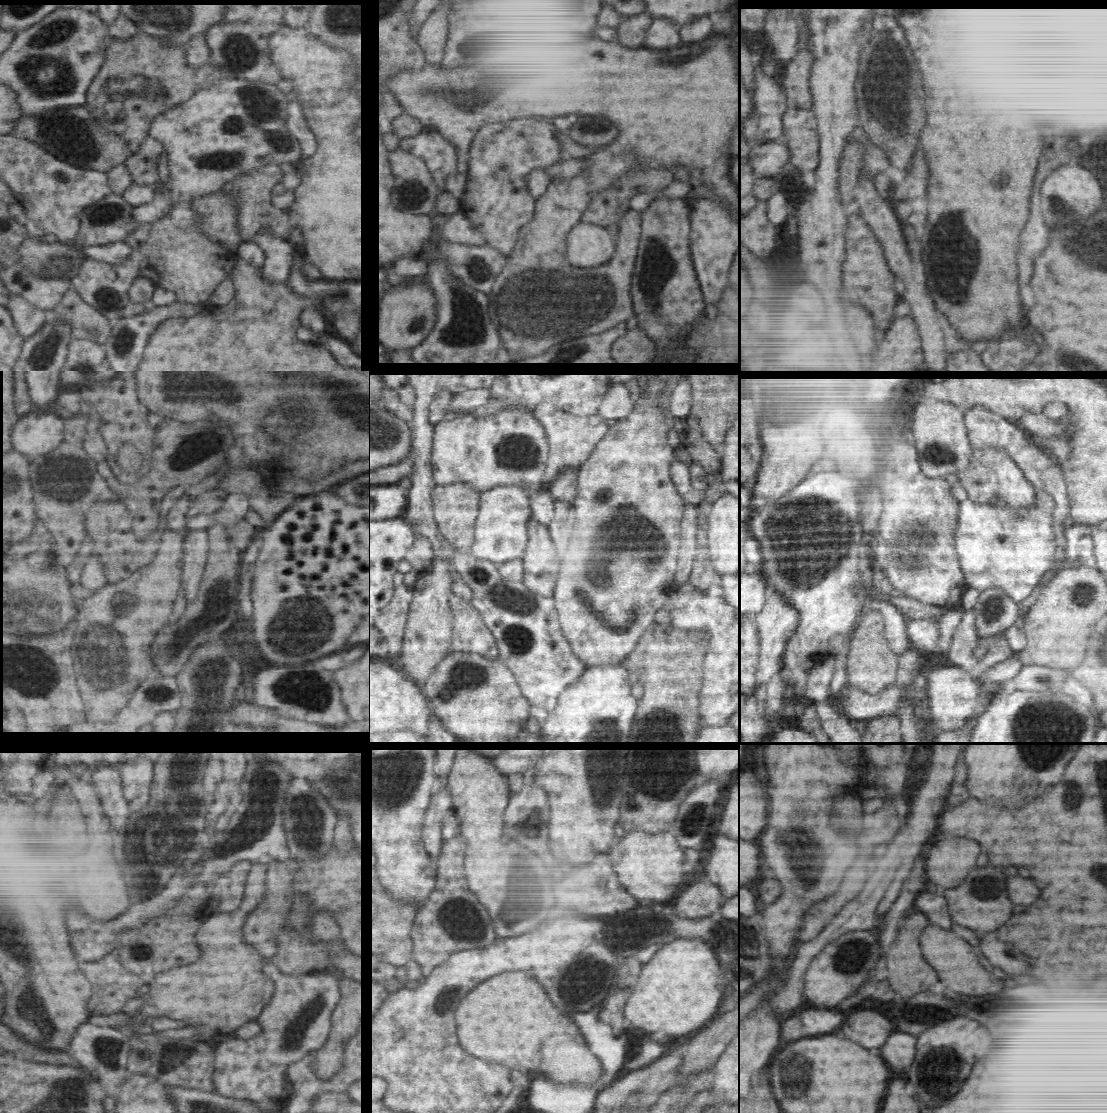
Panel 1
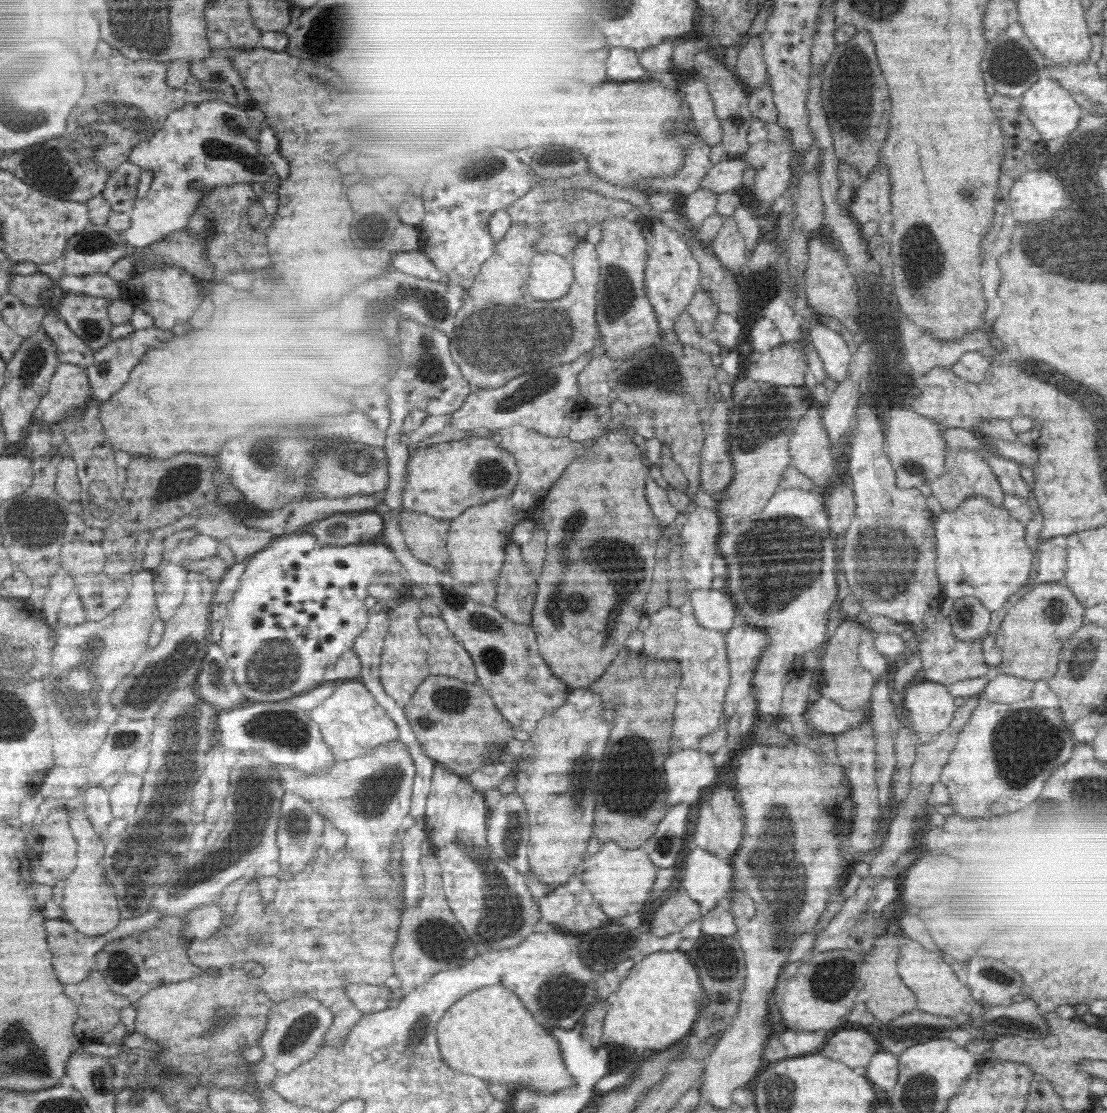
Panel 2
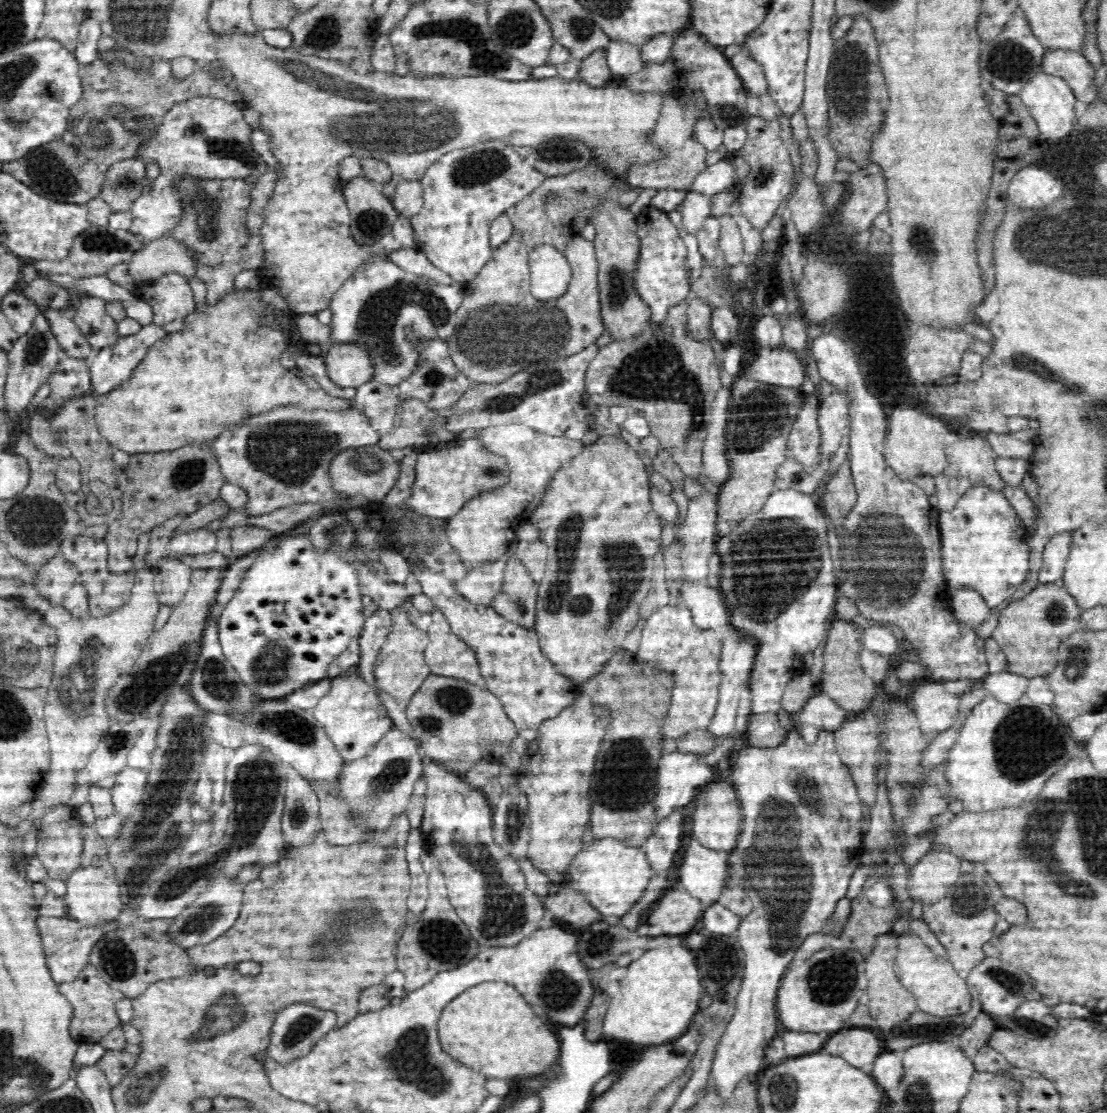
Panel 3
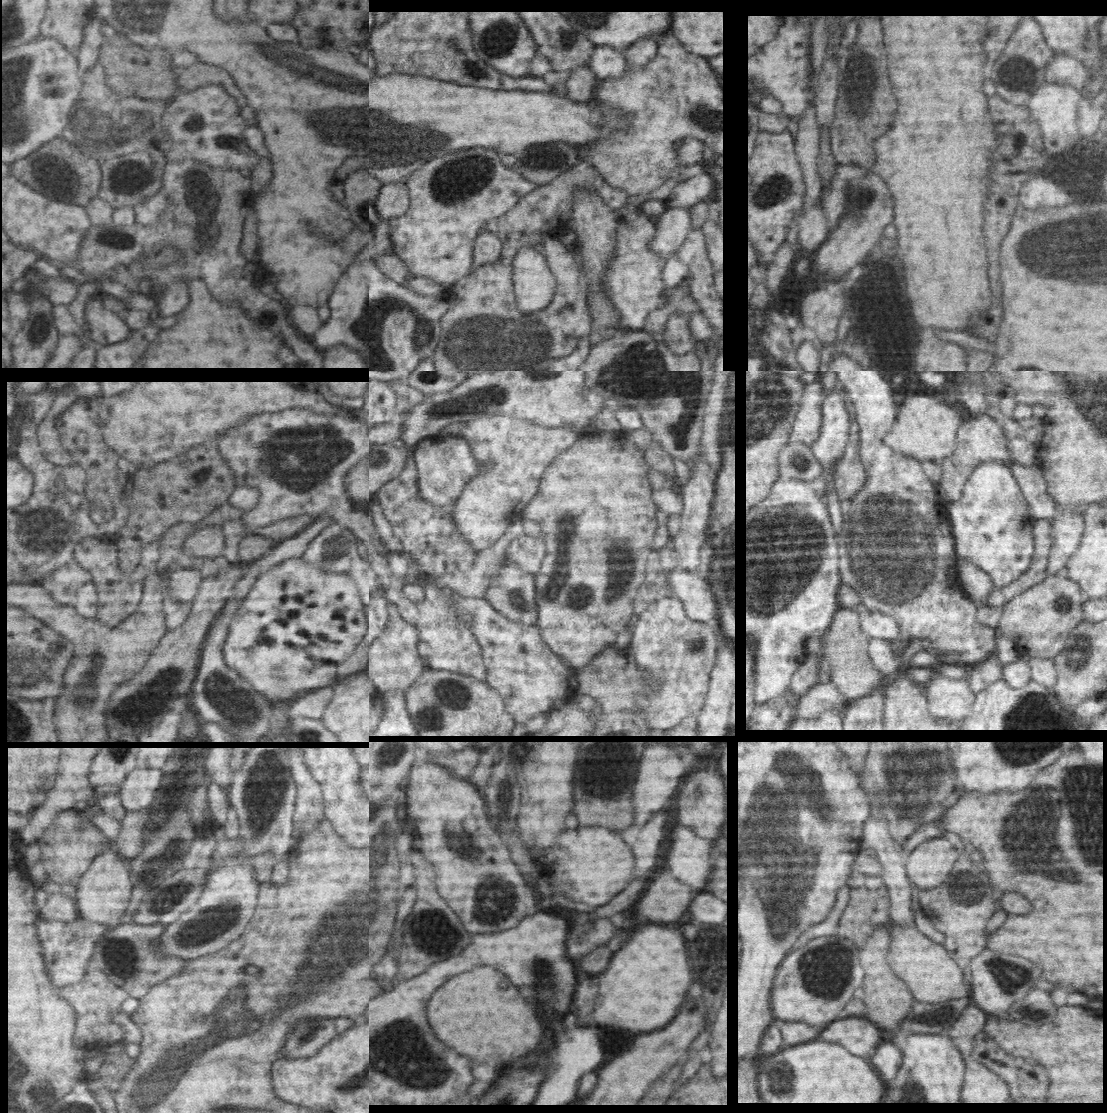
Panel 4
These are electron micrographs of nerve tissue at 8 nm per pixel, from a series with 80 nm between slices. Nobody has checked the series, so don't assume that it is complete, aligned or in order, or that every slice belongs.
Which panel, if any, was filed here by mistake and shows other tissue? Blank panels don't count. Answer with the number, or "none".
none

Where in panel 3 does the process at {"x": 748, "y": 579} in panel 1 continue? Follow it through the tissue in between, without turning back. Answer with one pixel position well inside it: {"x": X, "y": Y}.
{"x": 703, "y": 600}

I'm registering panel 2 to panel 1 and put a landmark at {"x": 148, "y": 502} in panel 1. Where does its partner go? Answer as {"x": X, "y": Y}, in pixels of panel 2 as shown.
{"x": 120, "y": 546}

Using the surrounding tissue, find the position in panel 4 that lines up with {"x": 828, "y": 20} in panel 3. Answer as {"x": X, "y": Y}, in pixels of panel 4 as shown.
{"x": 838, "y": 35}

